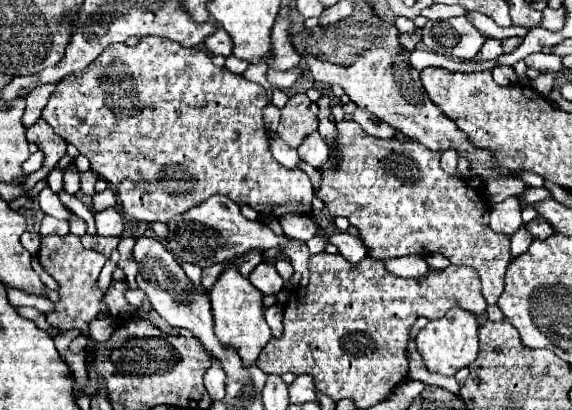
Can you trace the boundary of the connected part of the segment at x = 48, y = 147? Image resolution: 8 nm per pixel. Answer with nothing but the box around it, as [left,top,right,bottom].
[25,118,67,190]

